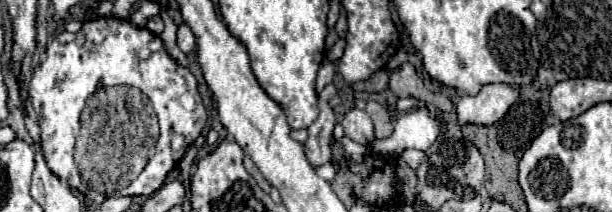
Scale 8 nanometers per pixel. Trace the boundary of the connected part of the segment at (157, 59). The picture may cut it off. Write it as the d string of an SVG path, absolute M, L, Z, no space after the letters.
M99 16L97 20L87 20L83 22L83 28L79 34L73 36L73 42L61 44L57 38L47 46L45 52L45 60L43 64L33 72L31 84L29 84L29 96L33 102L33 108L39 116L39 126L41 126L41 150L43 156L51 168L51 172L55 176L59 176L61 180L67 180L71 184L71 188L77 188L81 194L83 192L91 192L91 188L87 188L87 184L83 184L79 180L79 168L75 168L75 160L73 160L73 150L75 150L75 140L79 134L79 112L83 110L83 104L87 102L87 96L91 96L91 92L95 92L99 86L133 86L137 90L141 90L149 102L153 104L155 112L157 112L157 120L159 120L159 140L157 140L157 152L155 156L147 162L147 166L143 168L143 172L133 180L133 196L149 196L153 194L165 180L165 176L169 174L169 170L179 162L179 158L187 152L187 148L199 138L201 130L205 128L207 122L207 110L201 102L199 90L197 90L197 80L195 76L189 72L189 68L179 66L165 50L161 38L149 30L137 28L133 26L129 20L117 20L113 16L105 18Z

